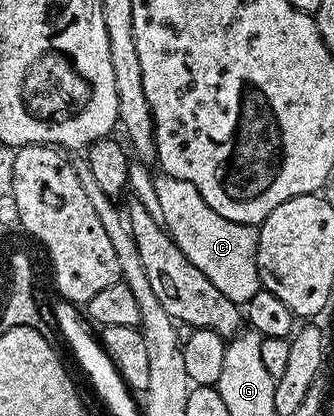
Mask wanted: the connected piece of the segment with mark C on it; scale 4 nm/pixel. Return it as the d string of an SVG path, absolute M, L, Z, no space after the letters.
M158 173L154 179L154 199L158 202L156 211L160 216L162 226L176 241L176 245L184 253L184 257L188 257L188 261L192 261L192 265L196 265L196 269L200 269L200 273L204 273L204 277L208 277L208 281L212 281L212 285L216 285L216 289L220 289L220 293L224 293L224 297L228 297L228 301L245 305L252 297L256 297L256 293L260 289L258 233L251 224L228 221L228 217L220 217L220 213L216 213L216 209L212 209L212 205L208 205L208 201L204 201L204 197L200 197L200 193L196 189L196 185L192 185L192 181L180 181L165 173Z

